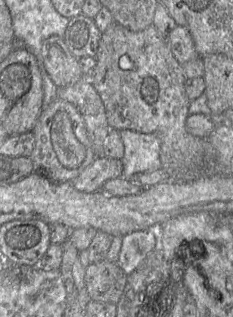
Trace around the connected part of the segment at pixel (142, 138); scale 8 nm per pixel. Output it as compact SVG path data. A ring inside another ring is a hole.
M121 130L124 144L123 178L129 179L137 173L153 172L162 168L160 160L161 140L154 133L139 133Z

